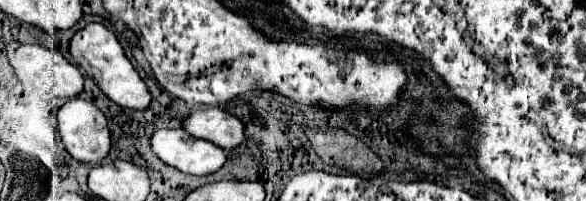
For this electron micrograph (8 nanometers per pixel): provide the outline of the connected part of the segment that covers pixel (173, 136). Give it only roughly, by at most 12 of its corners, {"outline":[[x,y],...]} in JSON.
{"outline":[[161,129],[153,153],[187,175],[211,175],[227,153],[185,129]]}

